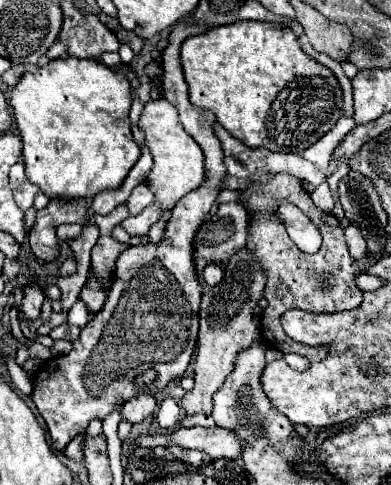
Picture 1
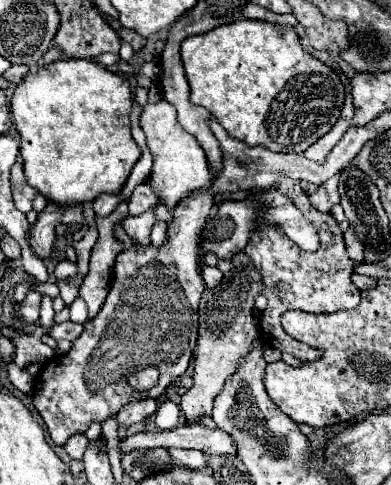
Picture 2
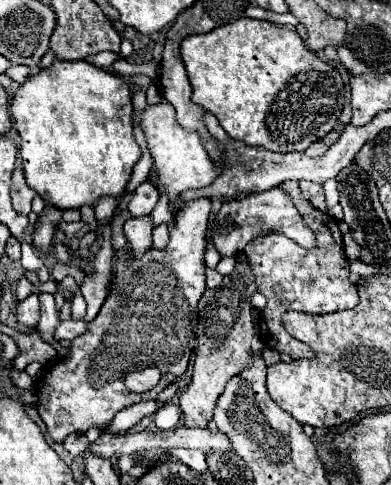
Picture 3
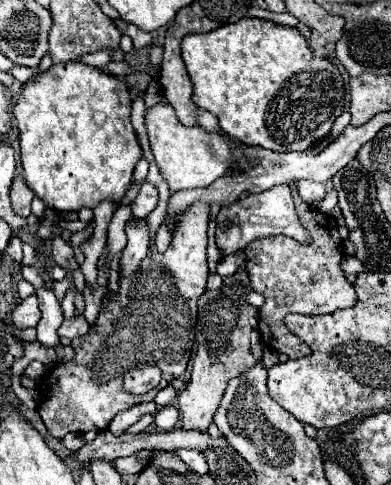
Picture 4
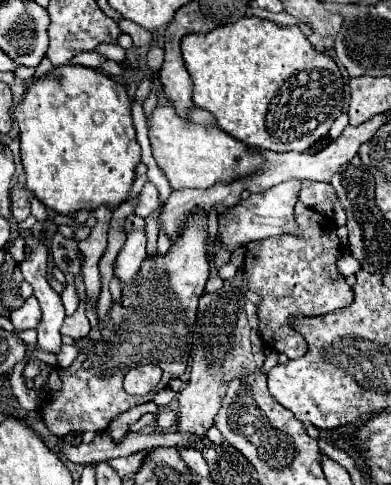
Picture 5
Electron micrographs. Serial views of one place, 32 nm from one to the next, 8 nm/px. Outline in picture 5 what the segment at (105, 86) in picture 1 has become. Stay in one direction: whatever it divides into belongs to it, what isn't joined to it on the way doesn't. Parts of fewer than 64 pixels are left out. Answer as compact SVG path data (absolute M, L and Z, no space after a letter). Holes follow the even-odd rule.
M66 64L60 68L52 68L46 76L38 78L36 82L28 84L20 104L14 108L14 116L20 128L20 148L22 148L22 166L24 166L24 174L26 174L26 188L32 190L32 194L50 210L58 212L58 214L76 214L80 210L96 210L100 204L108 204L112 208L120 206L120 202L124 202L130 194L130 188L134 184L136 178L136 166L140 162L140 144L136 142L136 132L132 126L132 116L130 116L130 98L126 92L126 86L116 82L114 78L94 70L94 68L86 68L86 66L78 66L78 64Z

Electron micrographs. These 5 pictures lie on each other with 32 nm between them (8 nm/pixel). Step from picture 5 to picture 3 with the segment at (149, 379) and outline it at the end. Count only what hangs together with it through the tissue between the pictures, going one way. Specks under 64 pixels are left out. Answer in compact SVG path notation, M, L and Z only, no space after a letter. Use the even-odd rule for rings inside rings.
M148 366L144 370L130 372L124 380L126 380L126 386L130 388L130 392L148 392L158 384L160 370L156 366Z

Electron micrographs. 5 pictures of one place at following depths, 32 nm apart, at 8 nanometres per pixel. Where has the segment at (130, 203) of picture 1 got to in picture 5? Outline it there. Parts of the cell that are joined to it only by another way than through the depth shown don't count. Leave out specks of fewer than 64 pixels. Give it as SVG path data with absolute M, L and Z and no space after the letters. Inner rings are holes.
M146 182L144 188L142 188L142 192L138 194L138 204L134 208L134 214L140 216L140 218L146 218L148 214L152 214L158 208L158 204L160 204L160 200L158 200L156 186L150 184L150 182Z

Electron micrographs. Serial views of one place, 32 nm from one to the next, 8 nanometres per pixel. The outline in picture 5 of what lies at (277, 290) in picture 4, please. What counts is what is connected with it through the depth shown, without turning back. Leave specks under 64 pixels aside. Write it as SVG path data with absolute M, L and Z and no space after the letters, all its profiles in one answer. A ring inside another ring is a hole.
M300 200L296 202L296 222L302 228L302 238L296 236L278 236L278 238L268 238L268 240L258 240L246 246L246 260L244 260L244 270L248 276L248 288L256 294L262 296L262 304L258 306L258 320L260 320L260 336L264 344L276 352L286 354L288 358L300 358L306 354L306 342L304 338L290 328L288 318L290 316L320 316L328 314L332 310L344 308L350 304L354 298L352 288L346 284L344 276L340 274L336 260L342 254L340 240L336 236L336 224L332 218L332 224L326 216L318 214L316 210L310 210L304 206Z

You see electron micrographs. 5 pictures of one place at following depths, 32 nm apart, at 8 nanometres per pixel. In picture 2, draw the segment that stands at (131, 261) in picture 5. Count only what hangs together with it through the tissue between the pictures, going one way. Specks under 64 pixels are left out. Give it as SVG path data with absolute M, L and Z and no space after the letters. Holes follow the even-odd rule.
M142 212L140 216L128 216L122 220L126 234L136 240L138 246L150 244L150 228L154 226L154 212Z

